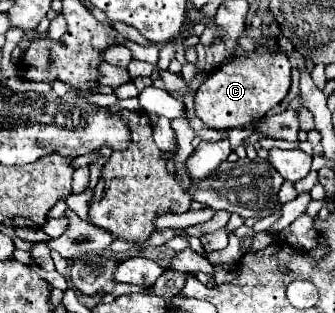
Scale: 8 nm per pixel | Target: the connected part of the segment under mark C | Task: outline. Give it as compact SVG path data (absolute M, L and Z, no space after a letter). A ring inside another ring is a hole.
M257 47L255 53L245 57L233 57L225 61L215 73L207 75L195 95L195 111L199 117L215 129L245 127L265 117L269 109L279 105L291 87L291 65L285 53Z

